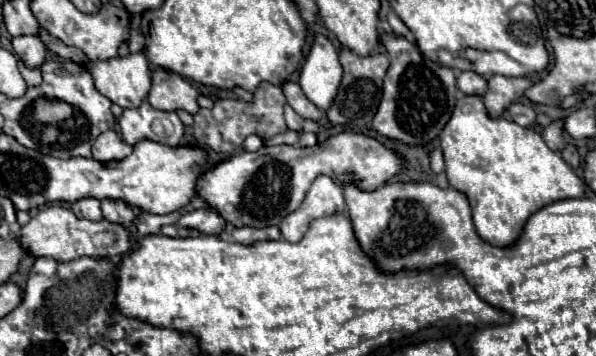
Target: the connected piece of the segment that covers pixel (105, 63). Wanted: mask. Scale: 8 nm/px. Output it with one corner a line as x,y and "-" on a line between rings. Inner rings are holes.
144,52
138,54
130,54
126,58
112,58
112,60
98,60
98,62
88,62
86,70
92,74
94,78
94,86
96,90
106,96
108,100
112,100
114,104
122,106
122,108
138,108
148,92
150,92
150,64
144,56

